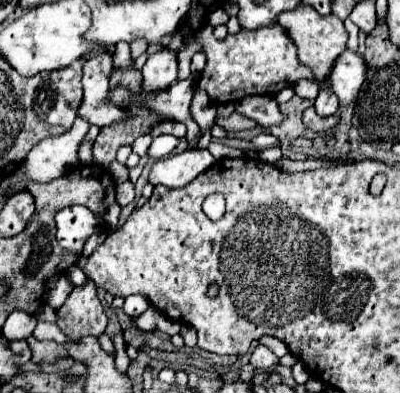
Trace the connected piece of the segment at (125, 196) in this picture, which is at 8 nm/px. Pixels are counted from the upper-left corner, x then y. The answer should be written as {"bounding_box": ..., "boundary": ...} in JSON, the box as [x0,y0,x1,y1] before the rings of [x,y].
{"bounding_box":[117,181,135,207],"boundary":[[[125,181],[125,183],[117,185],[117,203],[121,207],[129,205],[133,199],[135,199],[135,187],[133,187],[131,181]]]}

